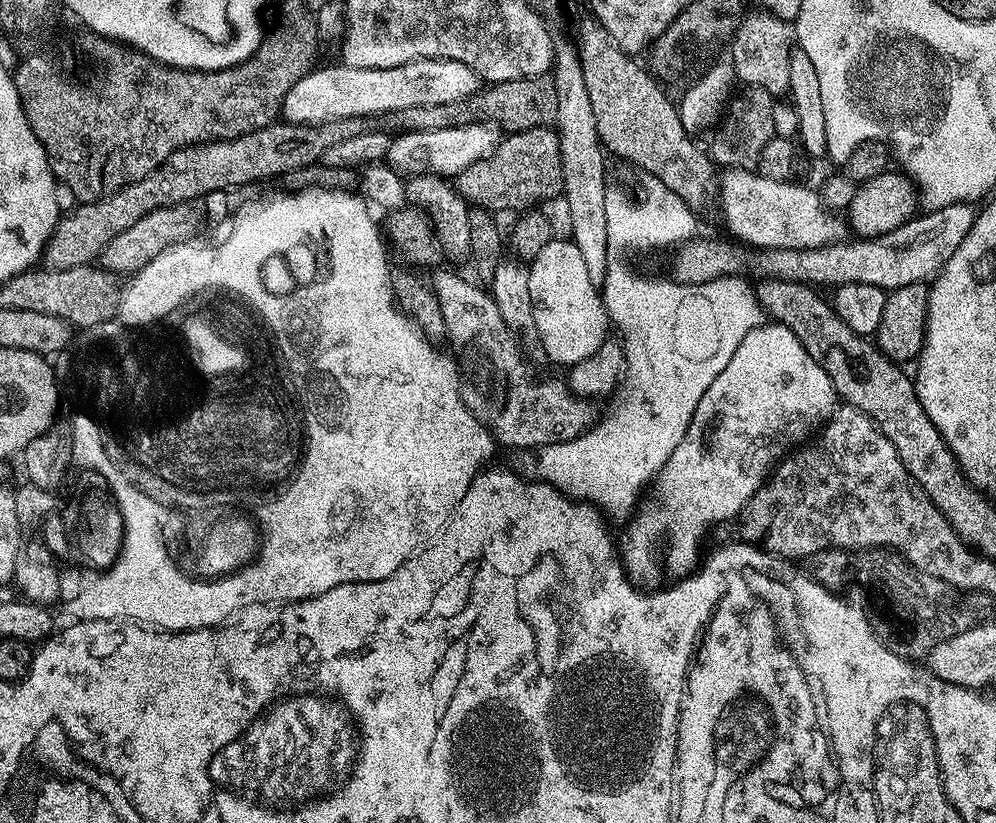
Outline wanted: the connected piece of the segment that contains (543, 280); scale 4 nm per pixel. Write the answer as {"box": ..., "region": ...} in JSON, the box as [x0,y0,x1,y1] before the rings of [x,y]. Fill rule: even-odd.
{"box":[527,238,610,366],"region":[[[553,238],[541,243],[536,255],[540,260],[533,257],[527,273],[538,340],[544,343],[544,352],[554,363],[571,366],[582,362],[596,352],[609,335],[610,316],[604,310],[601,293],[590,280],[585,259],[571,239]]]}

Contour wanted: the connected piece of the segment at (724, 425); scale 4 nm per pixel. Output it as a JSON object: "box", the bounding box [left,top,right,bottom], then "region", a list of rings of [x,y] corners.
{"box":[622,322,800,580],"region":[[[765,322],[742,338],[734,358],[726,362],[726,370],[702,394],[682,442],[654,477],[656,500],[627,521],[622,563],[629,577],[652,580],[665,568],[672,578],[683,578],[701,563],[700,539],[707,534],[708,524],[720,524],[731,516],[733,519],[764,485],[760,472],[764,472],[764,460],[772,460],[768,448],[776,448],[772,444],[776,432],[796,416],[796,400],[800,400],[800,343],[786,325]]]}

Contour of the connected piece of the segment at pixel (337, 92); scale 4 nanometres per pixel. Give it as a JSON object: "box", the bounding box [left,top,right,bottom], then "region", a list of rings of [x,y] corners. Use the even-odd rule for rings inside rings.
{"box":[283,60,478,126],"region":[[[411,60],[397,68],[351,68],[343,62],[337,65],[337,68],[309,70],[284,95],[283,119],[287,123],[319,126],[330,120],[369,118],[379,112],[397,112],[406,106],[458,102],[471,96],[478,88],[476,73],[457,60]]]}

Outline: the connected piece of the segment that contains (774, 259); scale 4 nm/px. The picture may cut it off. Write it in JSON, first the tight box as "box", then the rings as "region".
{"box":[759,203,976,290],"region":[[[971,203],[951,204],[925,211],[907,220],[898,230],[871,238],[827,244],[821,248],[766,248],[759,253],[760,276],[773,280],[811,282],[813,285],[865,284],[885,290],[925,283],[944,267],[976,221]]]}

